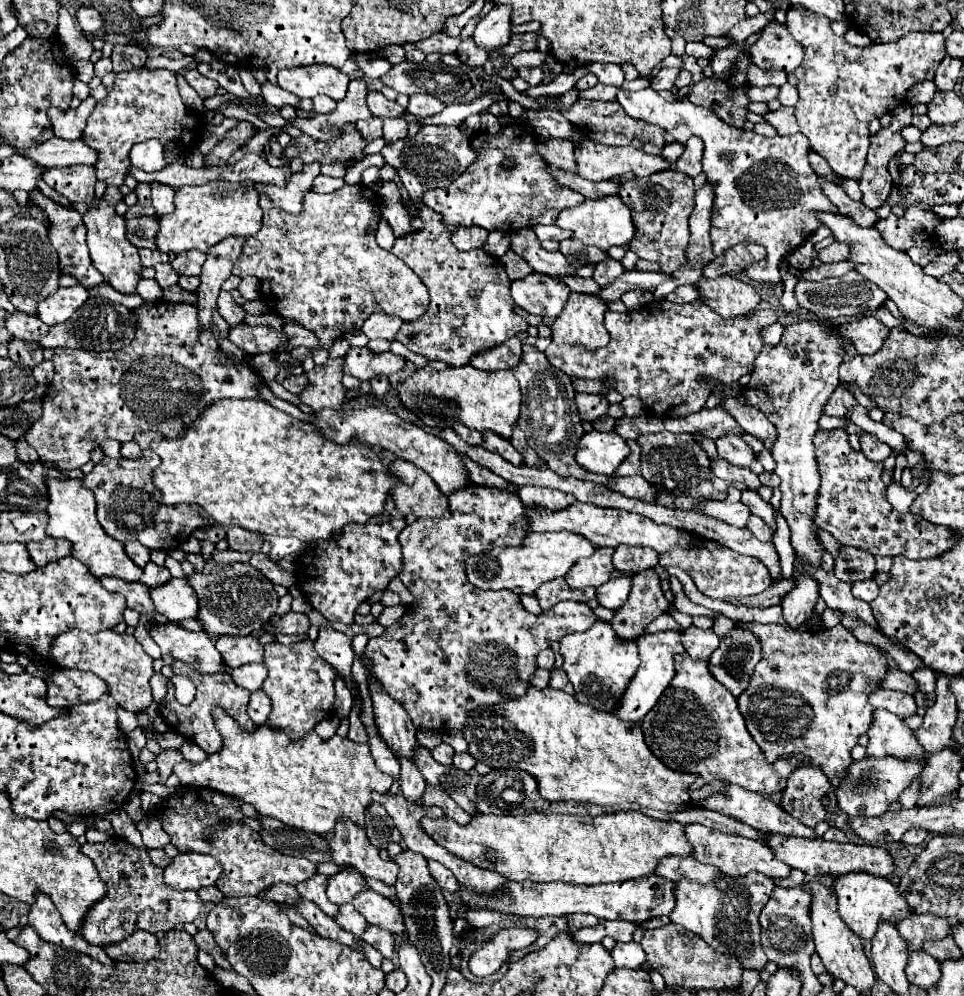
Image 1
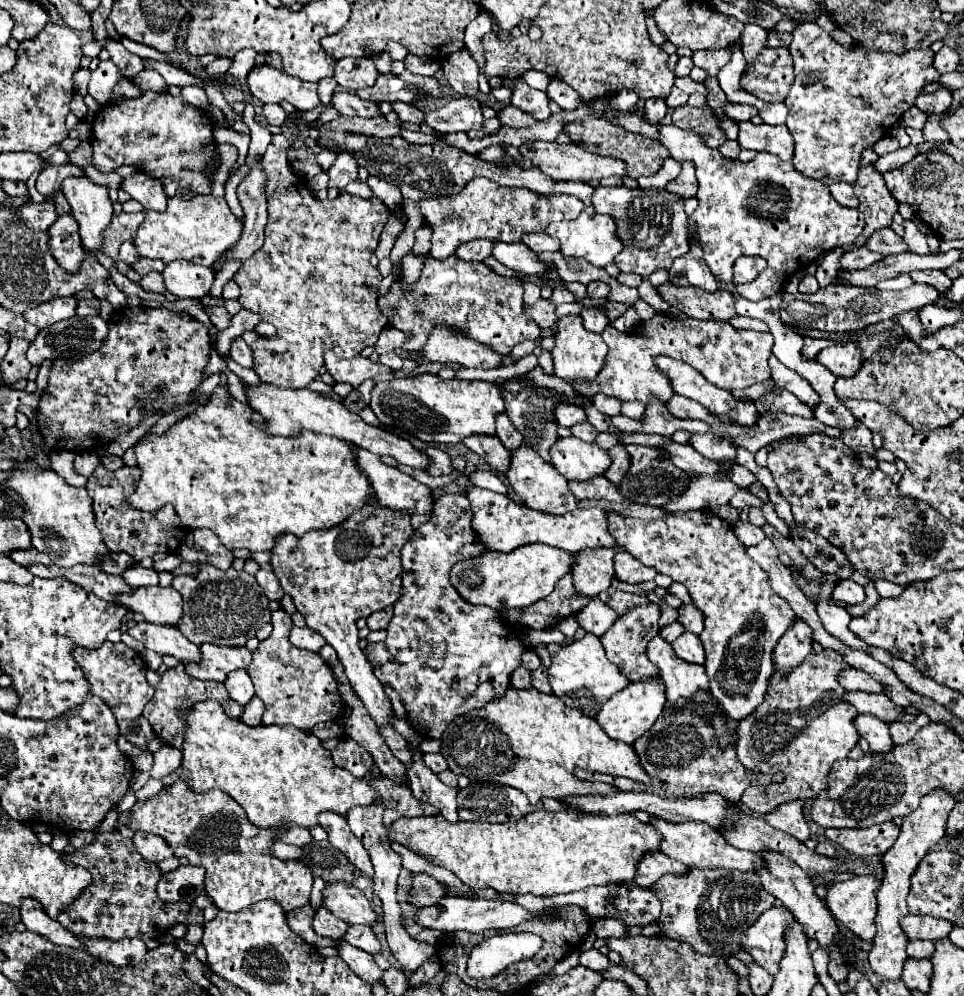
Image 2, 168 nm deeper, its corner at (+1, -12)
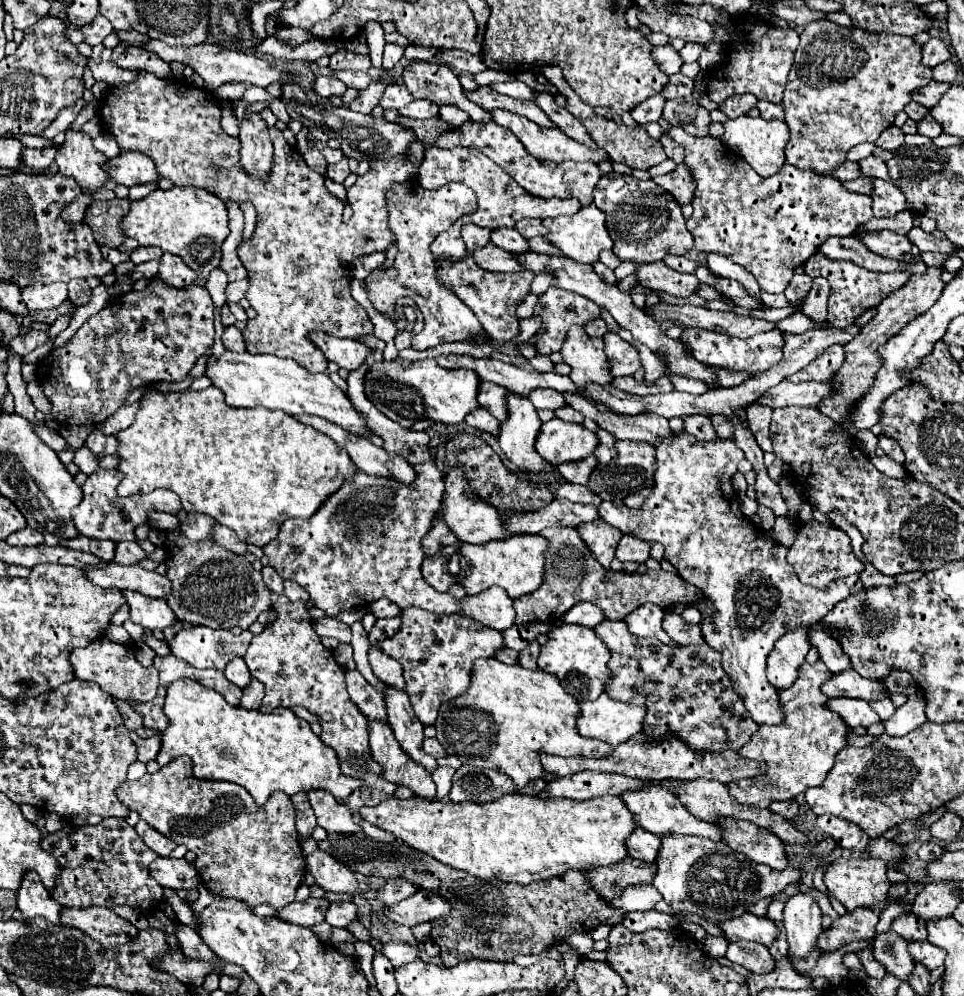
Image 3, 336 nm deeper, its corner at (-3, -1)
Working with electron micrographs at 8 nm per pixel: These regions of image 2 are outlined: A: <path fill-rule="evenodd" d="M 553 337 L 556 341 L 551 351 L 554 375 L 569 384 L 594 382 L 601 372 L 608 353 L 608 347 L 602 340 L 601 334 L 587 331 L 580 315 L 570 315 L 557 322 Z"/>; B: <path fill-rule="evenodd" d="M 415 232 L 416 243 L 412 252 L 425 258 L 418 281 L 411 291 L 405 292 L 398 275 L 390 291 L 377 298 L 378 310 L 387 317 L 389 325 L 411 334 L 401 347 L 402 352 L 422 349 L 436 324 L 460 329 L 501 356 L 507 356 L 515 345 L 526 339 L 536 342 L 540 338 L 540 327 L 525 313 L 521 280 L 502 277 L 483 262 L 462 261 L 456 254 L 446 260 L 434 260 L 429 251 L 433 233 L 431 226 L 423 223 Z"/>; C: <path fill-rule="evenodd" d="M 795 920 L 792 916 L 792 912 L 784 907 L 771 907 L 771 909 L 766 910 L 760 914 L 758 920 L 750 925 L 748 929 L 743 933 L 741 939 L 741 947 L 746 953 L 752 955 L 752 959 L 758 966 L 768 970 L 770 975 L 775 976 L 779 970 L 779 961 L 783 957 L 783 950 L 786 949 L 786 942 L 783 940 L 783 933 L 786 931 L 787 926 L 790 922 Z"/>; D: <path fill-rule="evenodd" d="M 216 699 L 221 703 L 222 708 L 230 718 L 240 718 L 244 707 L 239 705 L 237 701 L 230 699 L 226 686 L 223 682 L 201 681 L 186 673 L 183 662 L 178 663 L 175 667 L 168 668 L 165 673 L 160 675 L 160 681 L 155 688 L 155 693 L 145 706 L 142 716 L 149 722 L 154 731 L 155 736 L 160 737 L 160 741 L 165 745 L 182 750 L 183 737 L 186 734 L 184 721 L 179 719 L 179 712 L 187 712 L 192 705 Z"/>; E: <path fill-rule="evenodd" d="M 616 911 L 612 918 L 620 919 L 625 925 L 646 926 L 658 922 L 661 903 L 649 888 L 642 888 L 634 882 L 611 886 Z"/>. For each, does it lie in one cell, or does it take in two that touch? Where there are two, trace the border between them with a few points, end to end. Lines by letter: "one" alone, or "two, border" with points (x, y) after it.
A: one
B: one
C: one
D: one
E: one

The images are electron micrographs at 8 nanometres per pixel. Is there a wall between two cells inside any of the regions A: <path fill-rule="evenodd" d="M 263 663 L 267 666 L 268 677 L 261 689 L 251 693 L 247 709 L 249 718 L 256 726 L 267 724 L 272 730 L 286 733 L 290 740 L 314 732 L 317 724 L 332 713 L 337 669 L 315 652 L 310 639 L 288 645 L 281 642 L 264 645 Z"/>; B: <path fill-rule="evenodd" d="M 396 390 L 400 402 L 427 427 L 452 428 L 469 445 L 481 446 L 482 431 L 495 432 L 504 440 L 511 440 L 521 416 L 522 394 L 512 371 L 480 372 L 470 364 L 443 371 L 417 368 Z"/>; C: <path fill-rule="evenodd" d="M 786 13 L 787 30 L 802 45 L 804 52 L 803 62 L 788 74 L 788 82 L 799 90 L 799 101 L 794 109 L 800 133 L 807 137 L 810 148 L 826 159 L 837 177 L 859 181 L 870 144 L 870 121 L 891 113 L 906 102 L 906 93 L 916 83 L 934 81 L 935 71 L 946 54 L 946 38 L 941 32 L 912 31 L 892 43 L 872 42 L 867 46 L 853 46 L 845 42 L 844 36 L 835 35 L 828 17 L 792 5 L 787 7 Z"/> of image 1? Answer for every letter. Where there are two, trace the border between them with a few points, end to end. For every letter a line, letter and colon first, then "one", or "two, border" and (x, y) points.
A: two, border (261, 688), (271, 704), (271, 710), (266, 723)
B: two, border (451, 427), (459, 422), (481, 432)
C: one

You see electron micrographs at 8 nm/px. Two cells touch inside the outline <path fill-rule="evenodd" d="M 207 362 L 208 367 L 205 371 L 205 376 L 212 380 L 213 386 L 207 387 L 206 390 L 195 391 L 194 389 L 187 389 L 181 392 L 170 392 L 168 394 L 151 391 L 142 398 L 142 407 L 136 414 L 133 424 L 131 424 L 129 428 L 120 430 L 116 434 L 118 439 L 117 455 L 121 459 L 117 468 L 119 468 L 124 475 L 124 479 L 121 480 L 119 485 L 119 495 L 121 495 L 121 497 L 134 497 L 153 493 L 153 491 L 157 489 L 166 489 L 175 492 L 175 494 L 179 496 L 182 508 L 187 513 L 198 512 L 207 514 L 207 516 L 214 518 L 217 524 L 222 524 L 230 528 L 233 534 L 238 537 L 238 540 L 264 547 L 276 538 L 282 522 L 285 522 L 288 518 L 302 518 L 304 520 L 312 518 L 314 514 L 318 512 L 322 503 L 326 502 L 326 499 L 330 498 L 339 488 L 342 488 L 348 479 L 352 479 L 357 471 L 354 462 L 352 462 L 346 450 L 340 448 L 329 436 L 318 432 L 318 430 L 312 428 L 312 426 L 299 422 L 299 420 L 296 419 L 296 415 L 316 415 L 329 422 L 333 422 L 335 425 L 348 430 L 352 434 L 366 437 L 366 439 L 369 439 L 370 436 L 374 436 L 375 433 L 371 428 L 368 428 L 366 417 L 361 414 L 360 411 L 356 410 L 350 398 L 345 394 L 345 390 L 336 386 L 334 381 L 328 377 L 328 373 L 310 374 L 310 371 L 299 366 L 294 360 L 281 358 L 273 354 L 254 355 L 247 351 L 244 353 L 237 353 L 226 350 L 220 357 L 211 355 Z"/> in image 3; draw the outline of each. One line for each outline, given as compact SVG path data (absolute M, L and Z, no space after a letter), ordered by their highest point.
M226 350L220 357L211 355L207 362L208 367L205 371L205 376L212 380L213 386L222 390L228 406L250 409L261 407L273 411L287 412L287 414L291 414L294 417L301 414L316 415L329 422L333 422L335 425L348 430L352 434L366 437L366 439L369 439L370 436L374 436L375 434L371 428L368 428L366 417L360 411L356 410L350 398L345 394L345 390L336 386L334 381L328 377L328 373L310 374L310 371L299 366L294 360L281 358L273 354L254 355L247 351L237 353Z
M209 386L206 390L195 391L194 389L187 389L168 394L151 391L142 399L142 407L136 414L133 424L116 434L118 439L117 455L121 459L117 468L124 475L124 479L121 480L119 485L119 495L121 497L134 497L153 493L157 489L166 489L175 492L179 496L182 508L187 513L198 512L211 516L217 524L222 524L230 528L233 534L238 537L238 540L242 542L264 547L276 538L282 522L285 522L288 518L309 520L309 518L312 518L318 512L322 503L326 502L326 499L330 498L339 488L342 488L348 479L352 479L357 471L354 462L352 462L346 450L340 448L329 436L318 432L312 426L299 422L296 417L287 414L287 412L273 411L261 407L250 409L228 406L222 390L219 390L216 386Z

